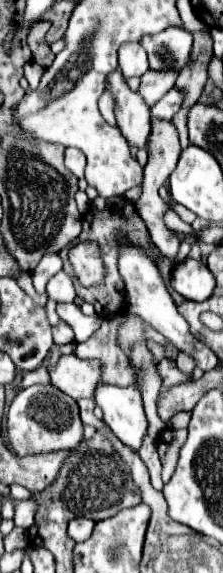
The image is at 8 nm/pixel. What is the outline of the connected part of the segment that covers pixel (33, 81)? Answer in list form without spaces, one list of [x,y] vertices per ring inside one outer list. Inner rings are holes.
[[[27,62],[27,64],[25,64],[25,78],[29,80],[31,90],[39,86],[39,80],[41,80],[43,72],[45,72],[45,68],[39,66],[39,64],[35,64],[35,62]]]

